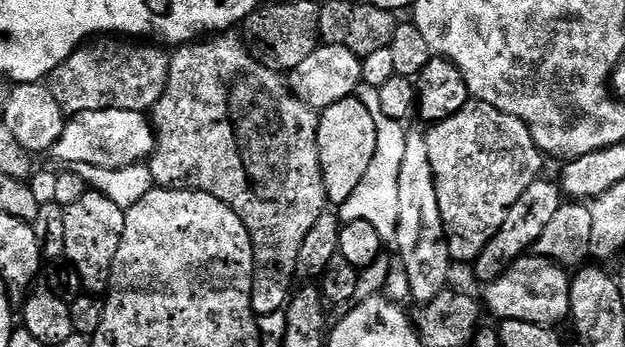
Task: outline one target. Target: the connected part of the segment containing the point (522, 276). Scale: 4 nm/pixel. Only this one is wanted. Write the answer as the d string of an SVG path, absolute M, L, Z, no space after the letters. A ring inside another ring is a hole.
M535 253L525 254L511 263L499 277L483 288L483 306L497 320L530 321L534 325L556 327L570 315L570 289L572 280L569 272L552 259L544 259Z

